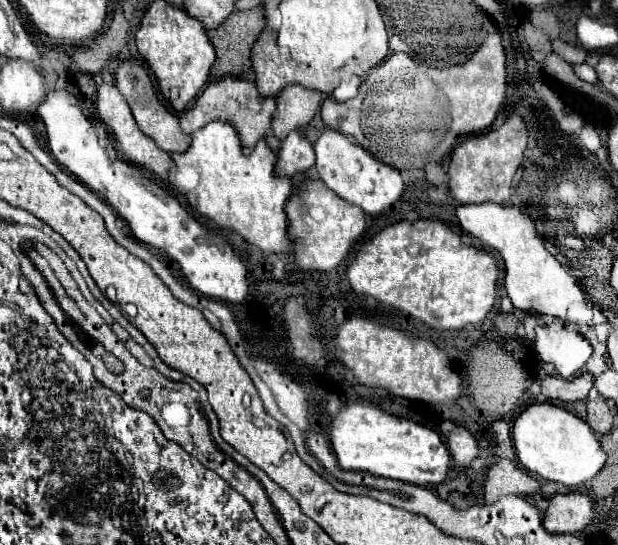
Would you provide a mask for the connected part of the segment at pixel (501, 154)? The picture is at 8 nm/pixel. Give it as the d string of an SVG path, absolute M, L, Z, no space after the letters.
M509 115L507 121L485 135L473 135L455 147L449 165L449 189L459 203L485 203L493 201L503 205L511 195L511 181L515 171L523 163L523 151L527 147L527 125L521 115Z

